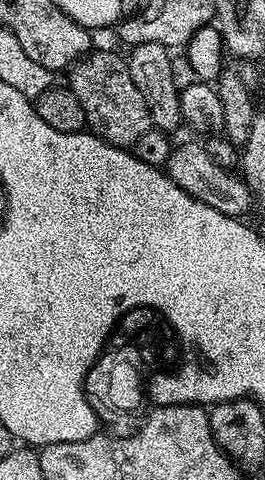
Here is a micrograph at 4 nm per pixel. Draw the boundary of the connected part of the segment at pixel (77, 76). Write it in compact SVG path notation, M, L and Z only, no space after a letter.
M93 49L67 71L66 77L68 77L66 79L68 89L74 92L74 96L78 96L86 112L87 129L97 138L103 138L111 146L132 148L147 130L153 129L150 108L146 108L145 97L134 84L134 79L130 77L130 68L123 53L121 55L111 54L108 50Z

